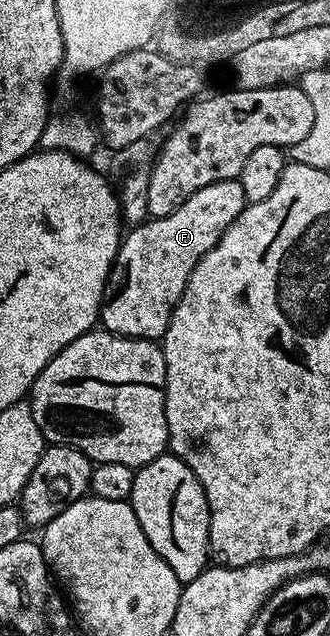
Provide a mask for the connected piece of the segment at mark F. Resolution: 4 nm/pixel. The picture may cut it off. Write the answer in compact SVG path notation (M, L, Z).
M222 181L221 183L209 183L209 187L201 187L177 211L173 211L164 217L151 217L142 225L134 226L131 234L122 238L119 254L111 265L111 273L107 277L107 286L103 292L103 304L101 306L101 325L111 333L122 337L144 337L147 341L155 341L162 338L171 318L171 312L175 310L176 303L181 299L185 291L185 283L189 283L189 275L193 267L211 248L225 235L229 223L241 215L241 211L248 205L245 199L245 191L241 183L234 181Z

